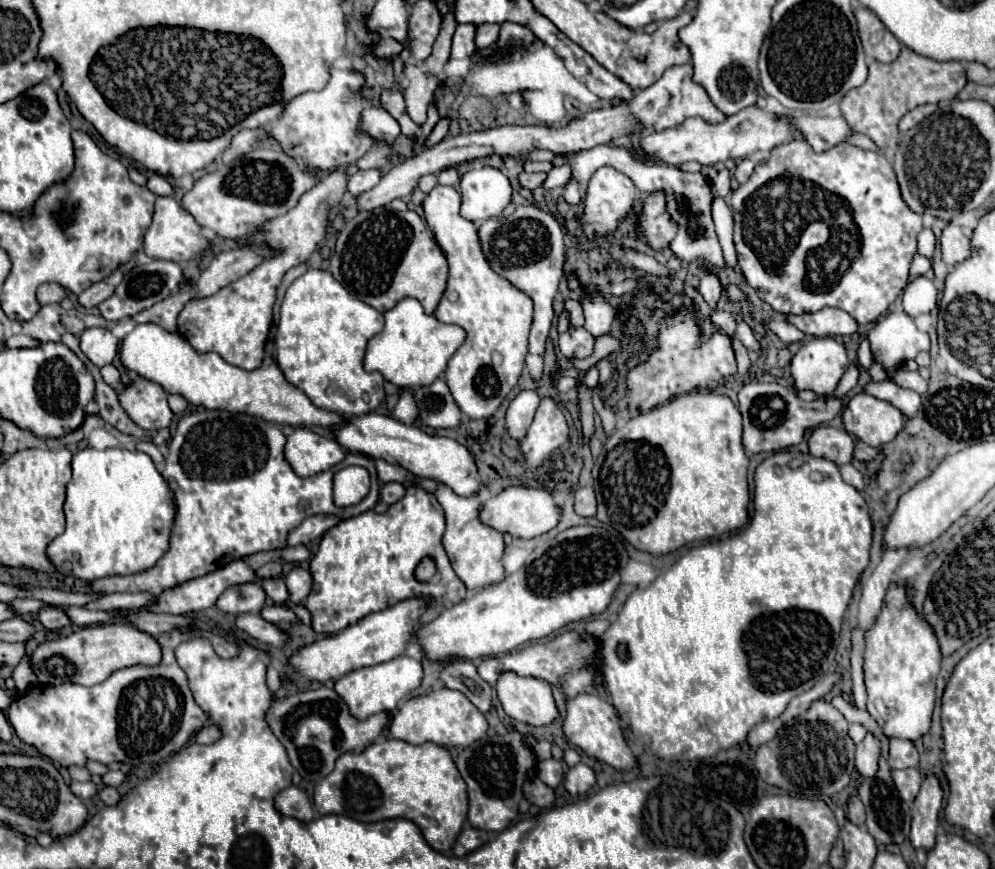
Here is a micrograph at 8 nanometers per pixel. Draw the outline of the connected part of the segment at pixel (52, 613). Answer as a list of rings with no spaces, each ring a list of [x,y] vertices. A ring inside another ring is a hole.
[[[50,606],[44,608],[44,610],[40,610],[38,618],[40,618],[40,622],[42,622],[42,626],[46,630],[58,630],[58,628],[72,625],[72,622],[70,622],[70,619],[64,612],[60,612],[56,608],[50,608]]]

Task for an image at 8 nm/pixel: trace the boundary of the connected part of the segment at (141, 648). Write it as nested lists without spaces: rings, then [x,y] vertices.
[[[126,622],[86,626],[70,636],[40,644],[30,656],[30,666],[40,684],[76,682],[82,686],[94,686],[104,682],[104,678],[108,678],[114,670],[134,664],[154,666],[156,662],[160,662],[158,642],[150,634],[144,634]]]

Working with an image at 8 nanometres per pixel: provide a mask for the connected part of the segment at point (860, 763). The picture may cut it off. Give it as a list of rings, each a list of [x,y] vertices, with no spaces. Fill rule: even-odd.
[[[868,732],[866,738],[860,744],[856,744],[856,770],[866,778],[874,776],[878,770],[880,752],[882,752],[880,740],[872,732]]]

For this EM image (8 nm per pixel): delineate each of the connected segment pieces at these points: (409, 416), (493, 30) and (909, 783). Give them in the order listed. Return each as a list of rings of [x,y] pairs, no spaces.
[[[402,390],[398,404],[394,408],[394,418],[404,424],[414,424],[414,420],[418,418],[418,404],[410,390]]]
[[[480,24],[476,30],[476,46],[488,48],[496,44],[498,34],[500,34],[500,24]]]
[[[906,768],[906,770],[892,770],[892,780],[900,792],[900,796],[906,802],[912,802],[920,790],[922,784],[922,774],[916,768]]]

